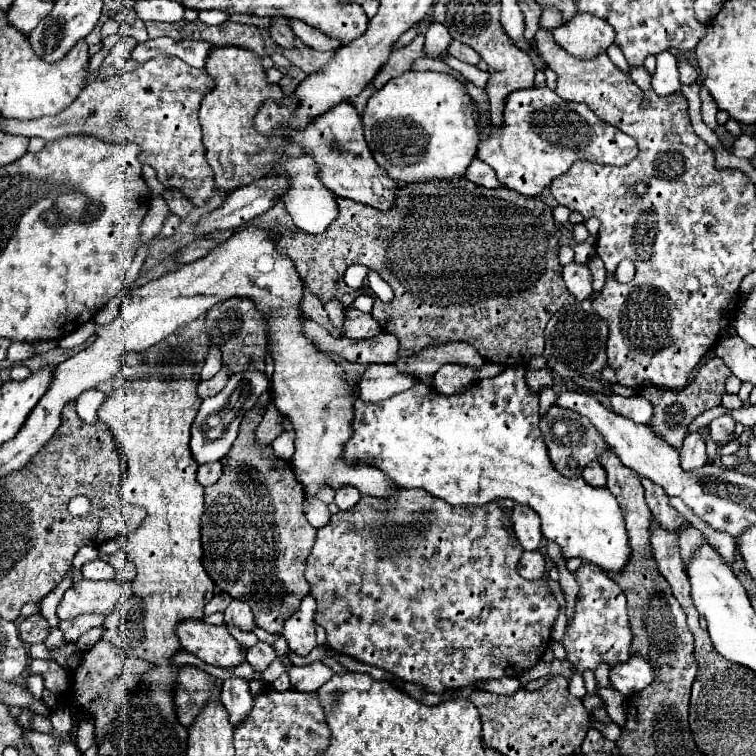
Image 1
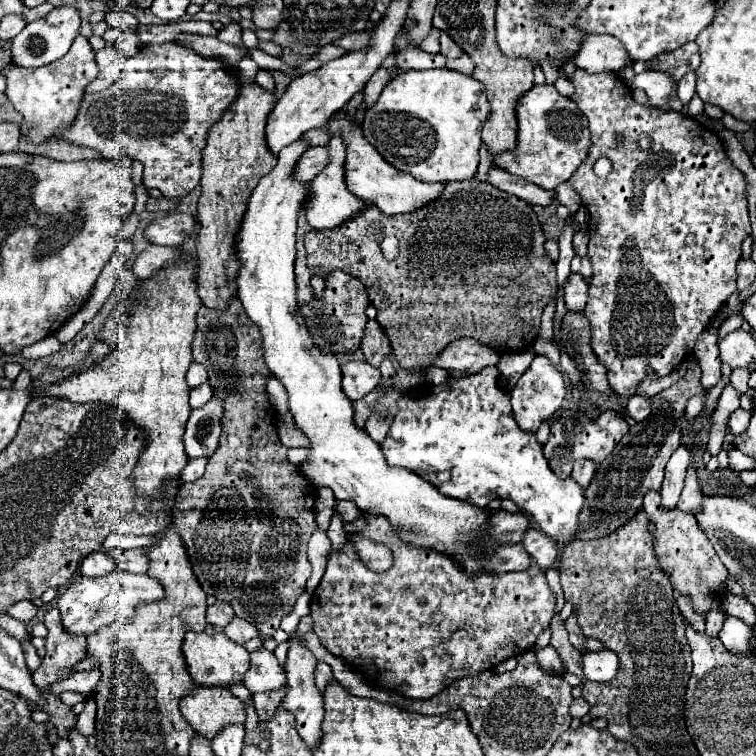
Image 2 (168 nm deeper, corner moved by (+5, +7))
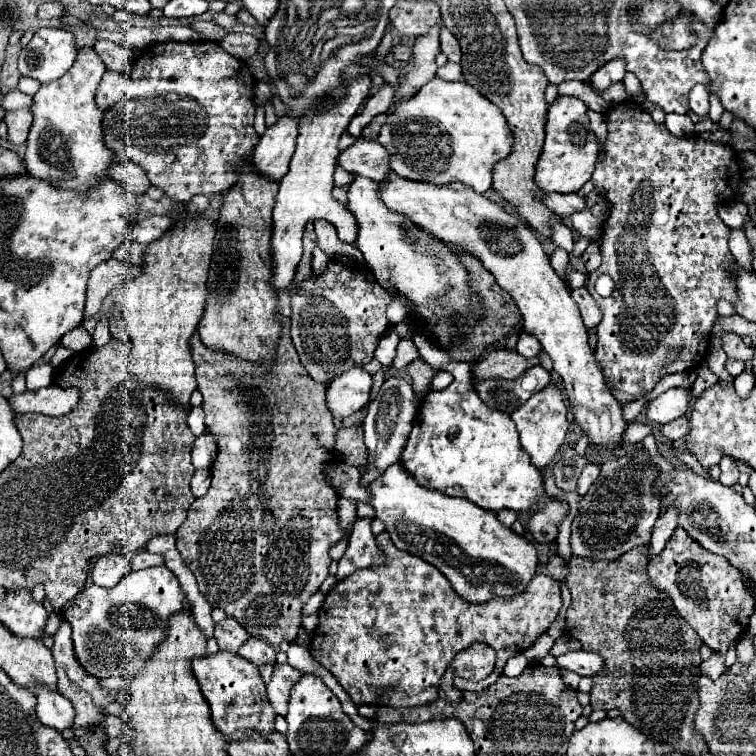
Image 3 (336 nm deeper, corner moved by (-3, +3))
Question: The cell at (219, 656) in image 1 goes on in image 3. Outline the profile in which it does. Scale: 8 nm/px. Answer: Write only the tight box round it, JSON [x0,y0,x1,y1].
[193,652,275,742]

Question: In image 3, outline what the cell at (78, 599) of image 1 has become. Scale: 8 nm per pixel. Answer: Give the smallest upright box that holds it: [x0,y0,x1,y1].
[65,566,191,680]

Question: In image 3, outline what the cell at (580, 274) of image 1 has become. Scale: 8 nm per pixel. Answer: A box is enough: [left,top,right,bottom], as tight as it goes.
[571,288,601,330]

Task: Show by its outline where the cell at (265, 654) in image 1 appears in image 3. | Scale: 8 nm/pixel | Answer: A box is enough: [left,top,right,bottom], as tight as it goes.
[267,664,303,716]

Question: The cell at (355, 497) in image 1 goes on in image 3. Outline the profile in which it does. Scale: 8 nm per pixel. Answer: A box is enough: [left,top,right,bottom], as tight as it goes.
[335,518,383,582]

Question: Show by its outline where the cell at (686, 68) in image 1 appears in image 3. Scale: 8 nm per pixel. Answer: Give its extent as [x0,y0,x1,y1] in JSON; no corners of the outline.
[689,86,709,118]

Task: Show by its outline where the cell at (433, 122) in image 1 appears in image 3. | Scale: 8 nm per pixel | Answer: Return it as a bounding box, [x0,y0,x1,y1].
[377,78,513,194]

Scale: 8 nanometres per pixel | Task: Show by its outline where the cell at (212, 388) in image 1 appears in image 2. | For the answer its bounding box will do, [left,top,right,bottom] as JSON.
[189,382,213,408]

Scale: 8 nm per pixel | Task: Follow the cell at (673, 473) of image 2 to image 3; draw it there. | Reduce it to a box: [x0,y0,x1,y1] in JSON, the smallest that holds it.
[649,510,677,558]

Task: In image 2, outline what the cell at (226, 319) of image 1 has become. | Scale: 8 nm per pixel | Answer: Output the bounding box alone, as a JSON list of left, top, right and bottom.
[173,298,317,636]

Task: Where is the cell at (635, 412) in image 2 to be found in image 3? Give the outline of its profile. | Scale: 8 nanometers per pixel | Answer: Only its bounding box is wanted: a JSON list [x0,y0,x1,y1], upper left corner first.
[647,388,689,424]

